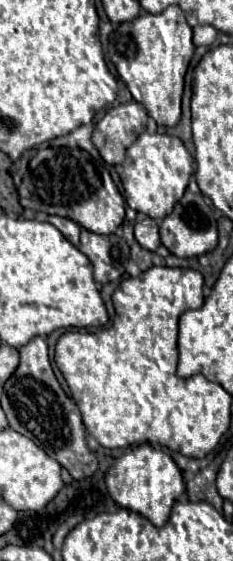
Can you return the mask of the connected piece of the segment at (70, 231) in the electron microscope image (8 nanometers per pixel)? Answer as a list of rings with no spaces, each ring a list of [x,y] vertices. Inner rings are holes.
[[[49,215],[47,221],[49,221],[51,225],[55,225],[69,243],[79,245],[79,231],[81,231],[81,227],[79,227],[75,221],[65,219],[65,217],[55,217],[55,215]]]

